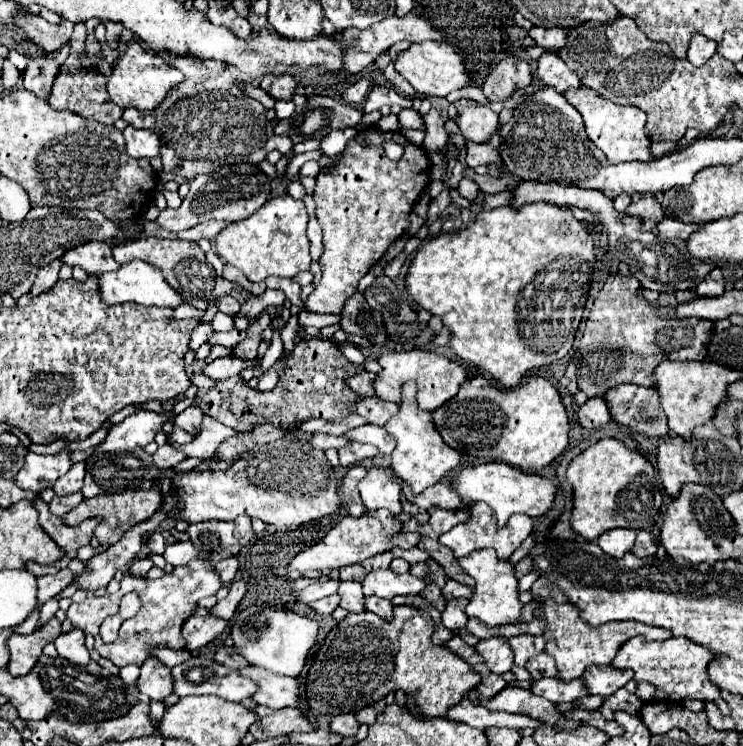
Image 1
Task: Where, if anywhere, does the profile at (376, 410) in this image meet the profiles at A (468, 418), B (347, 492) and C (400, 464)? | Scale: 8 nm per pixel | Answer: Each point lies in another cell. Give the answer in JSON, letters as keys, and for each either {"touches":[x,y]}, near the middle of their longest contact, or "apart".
{"A":"apart","B":"apart","C":{"touches":[392,415]}}

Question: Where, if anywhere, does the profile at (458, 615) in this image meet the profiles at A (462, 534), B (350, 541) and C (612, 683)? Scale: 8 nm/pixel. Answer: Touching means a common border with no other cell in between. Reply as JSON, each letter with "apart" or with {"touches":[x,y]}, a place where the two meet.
{"A":"apart","B":"apart","C":"apart"}

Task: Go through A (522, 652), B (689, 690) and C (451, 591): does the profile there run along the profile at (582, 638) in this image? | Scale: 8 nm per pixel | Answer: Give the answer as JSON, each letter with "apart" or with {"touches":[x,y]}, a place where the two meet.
{"A":{"touches":[545,642]},"B":{"touches":[634,637]},"C":"apart"}

